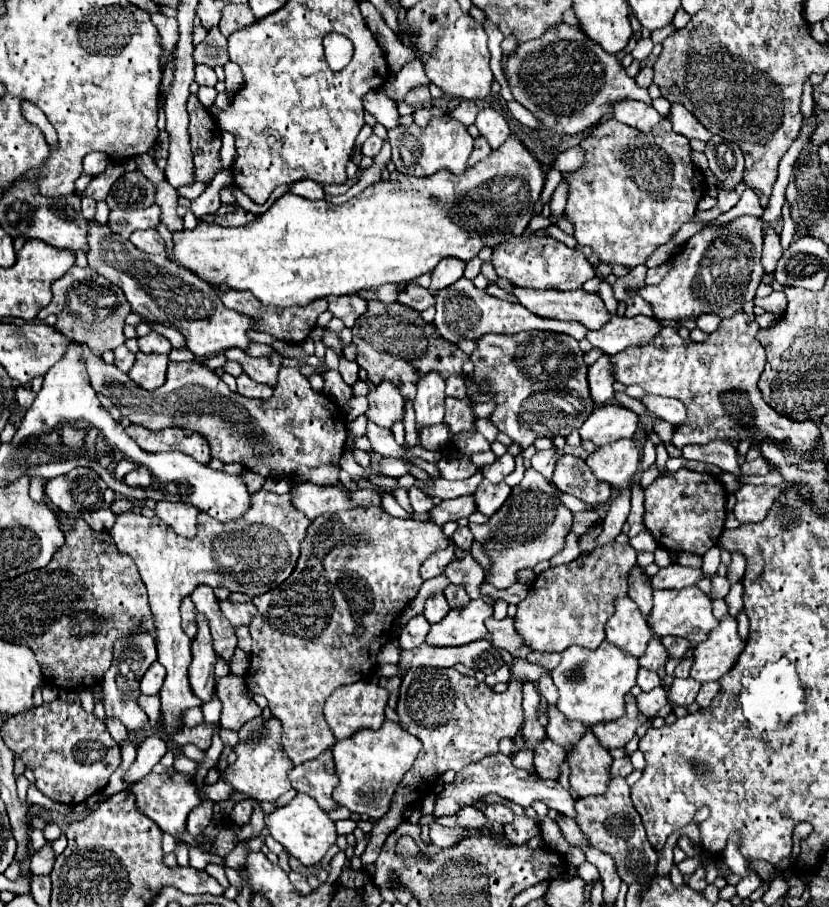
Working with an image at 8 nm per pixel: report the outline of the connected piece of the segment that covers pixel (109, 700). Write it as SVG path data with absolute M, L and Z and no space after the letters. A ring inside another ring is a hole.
M141 633L141 635L131 635L123 641L115 643L115 657L113 663L109 667L109 671L103 677L103 705L105 705L105 715L107 719L119 719L127 731L137 731L143 729L147 725L147 713L139 707L137 699L141 695L139 691L139 683L141 677L145 675L145 671L157 661L157 649L153 643L153 637Z

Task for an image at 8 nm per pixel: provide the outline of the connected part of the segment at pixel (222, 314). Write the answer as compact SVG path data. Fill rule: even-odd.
M89 221L87 241L89 267L105 279L109 279L113 285L121 287L135 313L149 321L157 321L167 327L179 329L187 337L187 349L191 349L195 357L205 359L223 353L231 347L249 347L251 339L247 333L255 331L257 321L227 309L211 285L201 281L187 269L179 267L177 263L169 261L163 253L141 253L137 247L131 245L131 241L125 241L119 233L109 231L109 223L101 225L97 221Z

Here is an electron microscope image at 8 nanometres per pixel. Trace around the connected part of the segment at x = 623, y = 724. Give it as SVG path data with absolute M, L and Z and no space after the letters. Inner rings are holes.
M629 693L625 697L627 703L627 713L617 719L617 721L609 721L605 725L595 725L591 731L597 735L597 739L601 741L601 745L605 749L615 749L615 747L625 747L627 741L631 741L635 737L637 727L645 725L649 719L637 709L637 701L635 697Z

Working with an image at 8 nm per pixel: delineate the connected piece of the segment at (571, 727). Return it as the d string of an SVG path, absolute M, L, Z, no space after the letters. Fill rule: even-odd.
M547 705L547 719L549 719L545 727L547 737L561 745L565 751L571 749L571 745L579 741L579 737L587 731L587 727L581 725L579 721L569 721L555 705Z

